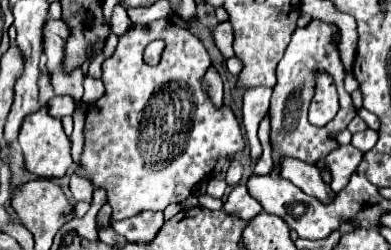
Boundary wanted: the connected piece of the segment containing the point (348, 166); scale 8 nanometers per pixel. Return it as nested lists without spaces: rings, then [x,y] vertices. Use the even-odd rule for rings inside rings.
[[[351,145],[343,147],[339,151],[329,153],[329,161],[325,165],[329,165],[329,171],[333,173],[333,181],[331,181],[331,189],[335,193],[339,193],[341,189],[347,187],[353,171],[357,169],[359,161],[361,161],[363,153],[359,153],[357,149],[353,149]]]

